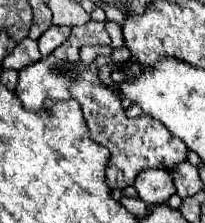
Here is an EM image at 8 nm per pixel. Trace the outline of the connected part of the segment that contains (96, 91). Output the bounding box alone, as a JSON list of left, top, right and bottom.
[16,20,188,190]

